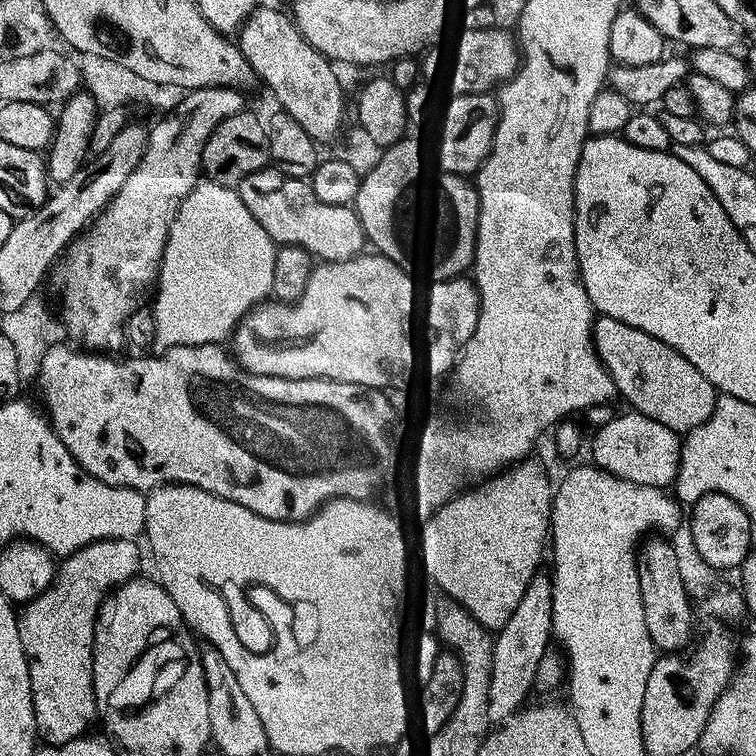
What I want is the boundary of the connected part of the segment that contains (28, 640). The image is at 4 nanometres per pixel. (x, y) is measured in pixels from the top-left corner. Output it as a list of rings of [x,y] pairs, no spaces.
[[[103,540],[86,546],[75,556],[67,557],[56,573],[56,581],[46,590],[46,594],[42,594],[19,613],[20,637],[30,666],[36,726],[39,729],[39,739],[45,745],[66,746],[66,742],[74,742],[89,735],[93,731],[92,723],[95,720],[97,723],[98,709],[92,678],[96,619],[100,617],[100,610],[109,593],[141,575],[139,547],[141,545],[135,540]]]

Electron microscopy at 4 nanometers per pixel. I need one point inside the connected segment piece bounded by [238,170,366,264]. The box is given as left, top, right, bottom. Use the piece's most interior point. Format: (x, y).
(285, 206)

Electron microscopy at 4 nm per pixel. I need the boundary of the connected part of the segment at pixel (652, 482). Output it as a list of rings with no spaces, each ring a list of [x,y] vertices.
[[[637,412],[619,415],[610,425],[599,429],[594,440],[593,463],[602,470],[651,488],[669,489],[680,472],[683,439],[668,426],[654,422]]]

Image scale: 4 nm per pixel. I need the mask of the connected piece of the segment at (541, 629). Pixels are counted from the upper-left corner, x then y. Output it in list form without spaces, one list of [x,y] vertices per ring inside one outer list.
[[[538,574],[532,579],[530,586],[526,590],[526,598],[522,598],[522,602],[518,604],[518,610],[514,610],[510,622],[504,628],[499,629],[498,635],[494,640],[492,686],[490,698],[488,699],[488,719],[493,725],[503,726],[507,724],[517,712],[521,711],[529,703],[528,695],[534,692],[536,688],[538,666],[542,666],[542,662],[550,654],[551,648],[548,647],[554,644],[554,637],[552,635],[553,626],[554,586],[552,585],[552,577],[548,574]]]

